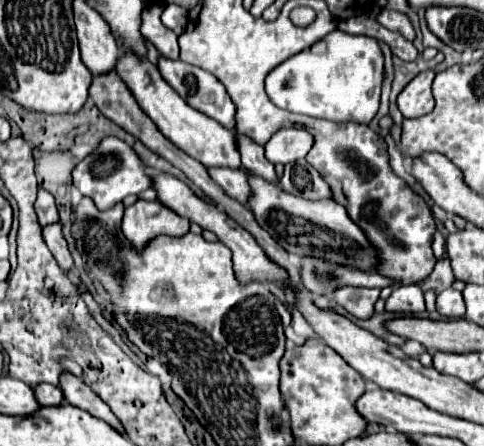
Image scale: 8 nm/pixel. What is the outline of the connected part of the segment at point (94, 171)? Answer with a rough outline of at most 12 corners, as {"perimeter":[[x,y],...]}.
{"perimeter":[[105,137],[73,169],[73,185],[111,209],[149,189],[127,143]]}

